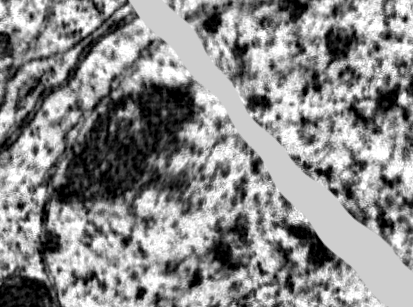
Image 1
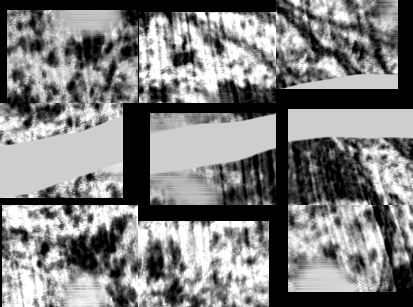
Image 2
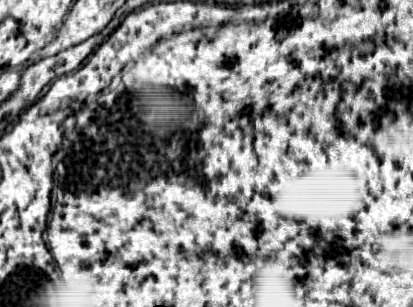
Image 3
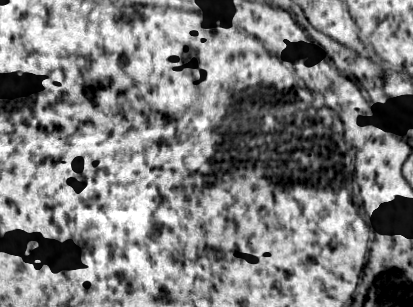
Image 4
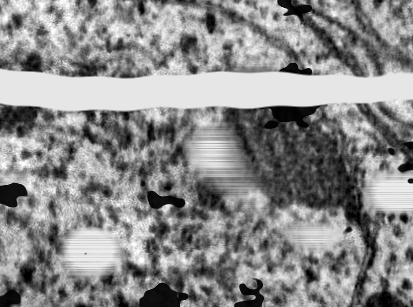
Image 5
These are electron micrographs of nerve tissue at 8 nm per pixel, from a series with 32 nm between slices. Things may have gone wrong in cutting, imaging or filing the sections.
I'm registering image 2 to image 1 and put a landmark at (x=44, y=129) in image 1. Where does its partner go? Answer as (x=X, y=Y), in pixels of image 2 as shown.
(x=375, y=144)

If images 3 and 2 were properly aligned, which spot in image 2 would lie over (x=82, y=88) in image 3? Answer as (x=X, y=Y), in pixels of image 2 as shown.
(x=311, y=67)

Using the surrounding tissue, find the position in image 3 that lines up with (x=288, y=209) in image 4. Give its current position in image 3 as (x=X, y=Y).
(x=128, y=212)

